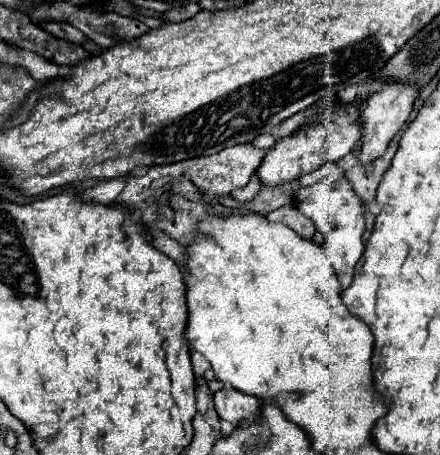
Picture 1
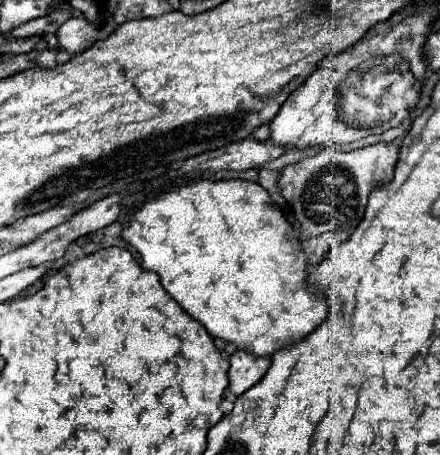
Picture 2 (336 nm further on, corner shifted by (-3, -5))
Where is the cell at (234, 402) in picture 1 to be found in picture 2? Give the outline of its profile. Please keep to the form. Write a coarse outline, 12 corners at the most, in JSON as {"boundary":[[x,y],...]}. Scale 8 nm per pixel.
{"boundary":[[237,349],[229,355],[229,391],[245,393],[271,361]]}

